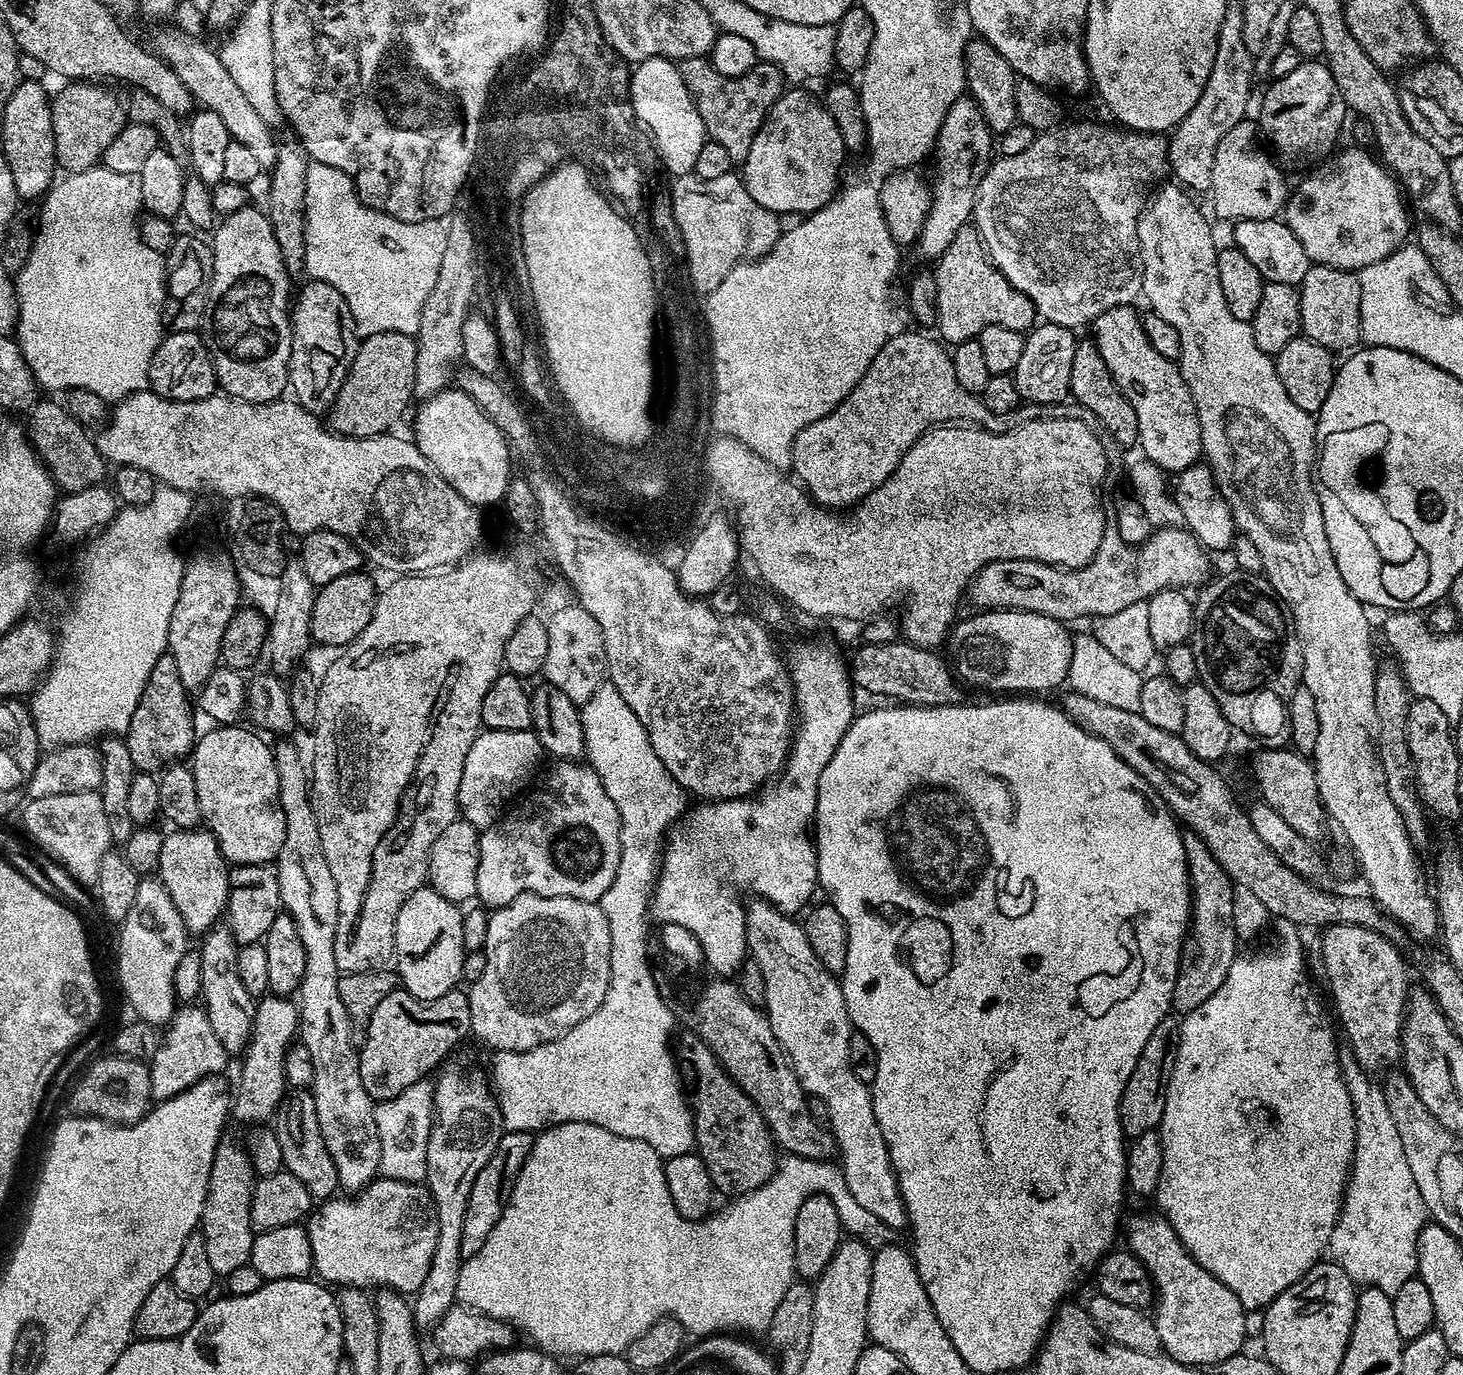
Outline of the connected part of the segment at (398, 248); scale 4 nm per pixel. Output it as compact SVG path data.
M312 162L309 163L306 170L304 237L306 238L306 258L304 259L303 271L305 273L309 272L307 275L313 280L321 280L330 286L334 286L334 290L338 290L338 294L342 294L342 298L346 298L346 305L350 308L350 314L353 316L357 333L361 337L369 336L370 334L382 334L383 332L397 332L410 337L417 335L419 319L422 317L422 306L425 305L426 298L429 297L430 292L434 290L435 282L441 269L442 254L445 253L447 227L443 219L427 220L426 222L402 222L398 218L390 218L385 212L379 212L363 204L360 200L360 195L356 192L356 187L352 185L352 179L346 174L342 174L342 170L338 170L334 166Z

